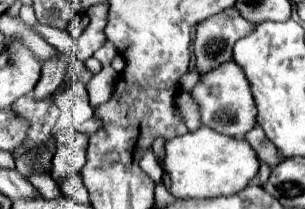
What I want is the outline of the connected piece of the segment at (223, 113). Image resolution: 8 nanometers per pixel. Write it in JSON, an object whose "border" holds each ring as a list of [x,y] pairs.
{"border":[[[226,62],[220,68],[202,74],[198,84],[192,88],[194,100],[200,104],[202,124],[208,128],[214,128],[220,134],[226,136],[246,136],[256,126],[256,102],[252,100],[248,78],[244,76],[244,70],[236,66],[236,62]]]}

